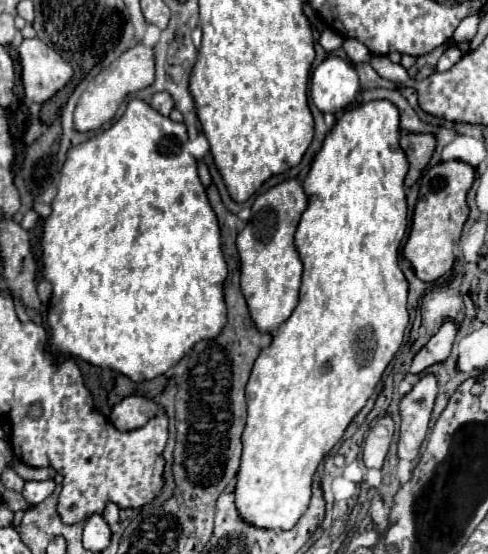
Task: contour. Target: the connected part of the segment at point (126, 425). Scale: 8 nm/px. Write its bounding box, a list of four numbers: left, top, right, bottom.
[109,395,157,431]

